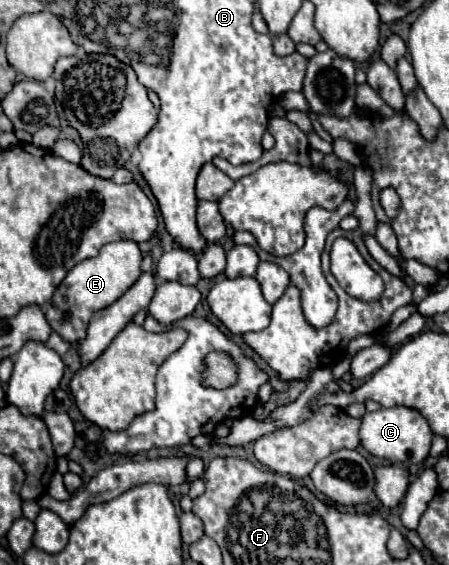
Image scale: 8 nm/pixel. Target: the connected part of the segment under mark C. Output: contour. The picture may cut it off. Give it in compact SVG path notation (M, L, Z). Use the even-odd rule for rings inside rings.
M395 406L395 408L381 408L377 412L367 412L361 418L361 444L363 448L383 460L389 462L401 462L405 466L411 464L421 464L431 450L431 440L433 440L433 432L427 424L427 420L411 408L405 406Z

